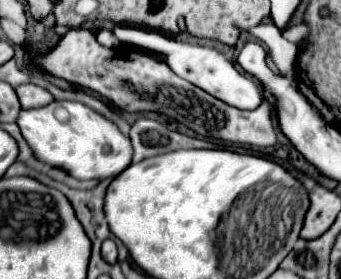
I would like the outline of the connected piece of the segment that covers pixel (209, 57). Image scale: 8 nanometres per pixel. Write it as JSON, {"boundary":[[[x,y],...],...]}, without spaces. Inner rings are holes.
{"boundary":[[[115,26],[113,34],[117,36],[119,42],[123,44],[131,44],[137,46],[141,50],[147,52],[155,52],[161,54],[165,58],[165,62],[169,64],[169,68],[173,68],[177,72],[177,76],[181,76],[183,80],[203,88],[205,92],[209,92],[211,96],[241,108],[241,110],[255,110],[261,104],[261,84],[251,78],[245,76],[243,72],[239,72],[219,50],[209,48],[209,46],[199,46],[199,44],[191,44],[191,42],[181,42],[175,40],[171,36],[165,36],[163,32],[157,30],[143,30],[143,28],[133,28],[133,26]]]}

